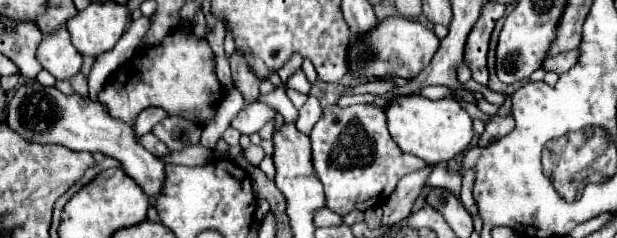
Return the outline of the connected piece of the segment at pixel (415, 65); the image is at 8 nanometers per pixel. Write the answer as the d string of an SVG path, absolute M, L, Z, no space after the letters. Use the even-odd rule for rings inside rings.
M388 16L380 20L374 26L374 30L350 36L348 56L346 56L348 74L354 78L388 78L388 76L414 78L430 64L438 46L440 40L424 24L408 20L404 16Z

